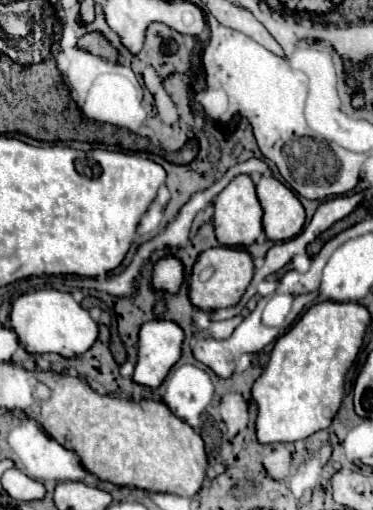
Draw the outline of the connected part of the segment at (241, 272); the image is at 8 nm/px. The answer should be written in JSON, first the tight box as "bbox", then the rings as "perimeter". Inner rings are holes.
{"bbox":[189,246,253,310],"perimeter":[[[217,246],[217,248],[209,248],[203,250],[195,264],[193,264],[193,272],[191,272],[191,282],[189,282],[189,300],[193,302],[193,306],[201,308],[201,310],[219,310],[219,308],[231,308],[237,306],[241,296],[245,294],[249,282],[253,276],[253,258],[247,250],[239,250],[239,248],[227,248],[227,246]],[[205,268],[213,268],[213,274],[207,282],[199,280],[199,272]]]}

